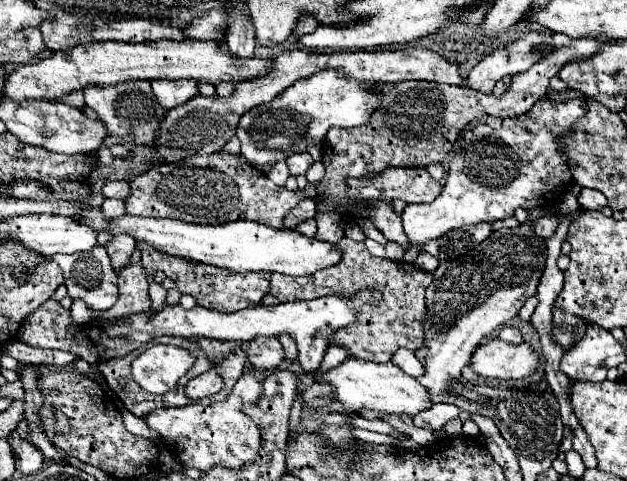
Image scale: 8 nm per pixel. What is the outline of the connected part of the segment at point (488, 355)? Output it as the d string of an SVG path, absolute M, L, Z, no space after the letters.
M493 338L475 348L469 366L479 376L519 380L527 378L537 364L537 354L529 344L509 344L501 338Z

